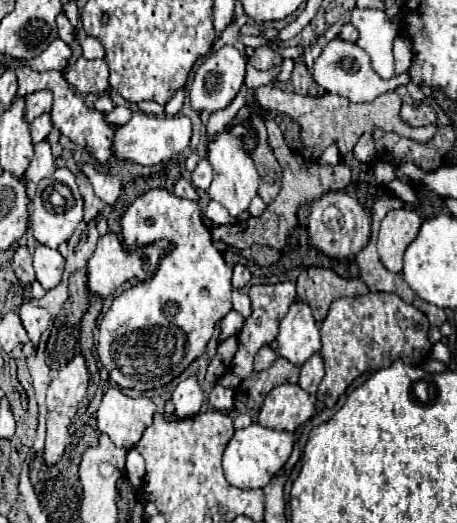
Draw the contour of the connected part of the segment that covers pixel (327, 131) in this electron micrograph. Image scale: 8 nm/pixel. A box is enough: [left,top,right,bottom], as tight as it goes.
[255,84,437,160]

